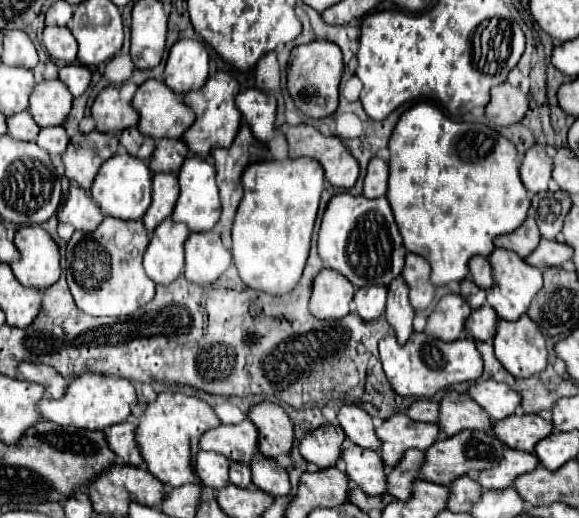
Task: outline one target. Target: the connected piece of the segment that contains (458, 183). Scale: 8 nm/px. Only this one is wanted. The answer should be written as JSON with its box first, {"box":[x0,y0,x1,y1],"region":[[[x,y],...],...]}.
{"box":[387,102,529,286],"region":[[[419,102],[415,104],[413,108],[409,108],[397,122],[395,130],[393,130],[393,136],[389,140],[389,152],[391,152],[391,158],[389,158],[389,190],[387,190],[387,200],[393,208],[393,214],[395,214],[395,222],[399,226],[399,232],[403,236],[403,244],[409,252],[413,254],[421,254],[429,264],[431,264],[431,282],[435,286],[443,286],[443,284],[449,284],[453,280],[461,282],[467,278],[469,270],[467,270],[467,262],[471,256],[475,254],[481,254],[481,256],[489,256],[493,252],[493,240],[495,236],[501,236],[501,234],[509,234],[513,230],[517,230],[527,214],[529,214],[529,192],[525,190],[525,186],[521,184],[521,178],[519,178],[519,158],[517,158],[517,148],[515,144],[505,138],[503,134],[499,134],[497,130],[485,126],[485,124],[469,124],[469,122],[453,122],[451,118],[447,118],[435,104],[431,102]]]}

